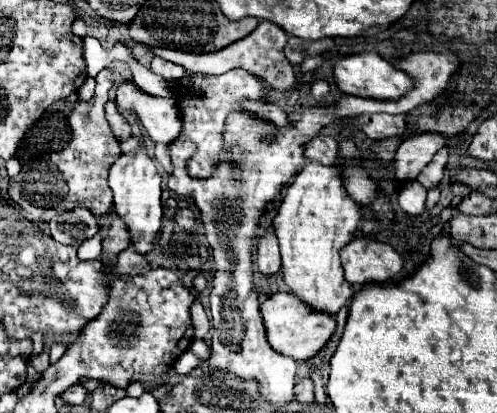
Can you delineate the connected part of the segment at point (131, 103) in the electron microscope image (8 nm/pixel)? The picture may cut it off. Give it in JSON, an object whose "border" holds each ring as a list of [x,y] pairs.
{"border":[[[123,83],[121,87],[117,87],[117,97],[123,99],[121,107],[123,111],[129,111],[133,113],[141,125],[147,129],[149,137],[155,141],[155,143],[171,143],[183,129],[183,119],[179,117],[179,107],[177,107],[177,101],[175,99],[161,99],[161,97],[151,97],[147,93],[141,93],[137,89],[137,85],[133,83]]]}

